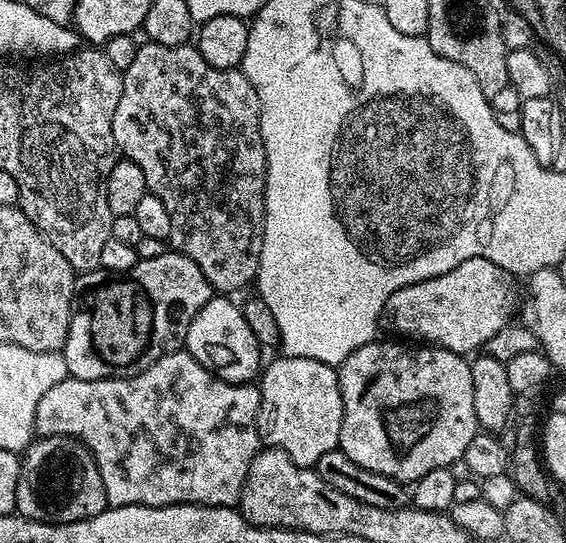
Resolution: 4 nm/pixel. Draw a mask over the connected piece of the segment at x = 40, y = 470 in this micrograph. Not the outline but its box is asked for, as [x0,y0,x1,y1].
[16,435,108,523]

